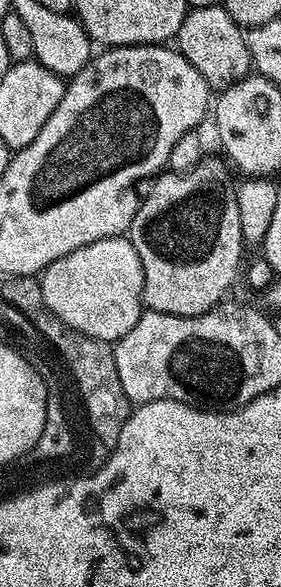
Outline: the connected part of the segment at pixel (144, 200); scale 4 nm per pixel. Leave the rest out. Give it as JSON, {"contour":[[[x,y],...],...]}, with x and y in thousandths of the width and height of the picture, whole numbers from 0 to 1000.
{"contour":[[[730,266],[687,288],[658,295],[573,293],[523,317],[527,330],[495,337],[484,365],[448,402],[477,428],[491,428],[491,441],[505,448],[509,518],[527,526],[651,540],[719,537],[815,504],[811,491],[836,482],[840,463],[851,458],[858,463],[854,429],[872,429],[875,419],[861,380],[847,373],[843,317],[833,308],[826,315],[829,290],[772,267]]]}

